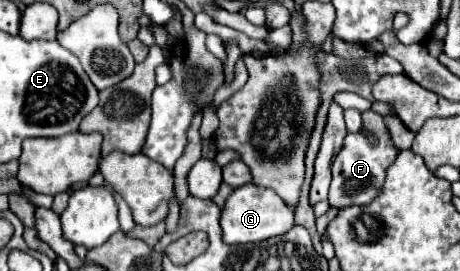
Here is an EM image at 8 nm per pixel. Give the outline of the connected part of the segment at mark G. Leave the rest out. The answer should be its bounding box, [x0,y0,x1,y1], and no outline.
[221,184,293,244]

